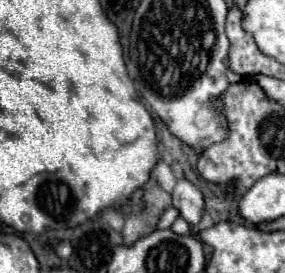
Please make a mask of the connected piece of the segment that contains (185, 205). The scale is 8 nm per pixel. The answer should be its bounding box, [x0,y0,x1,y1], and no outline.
[172,179,204,225]

